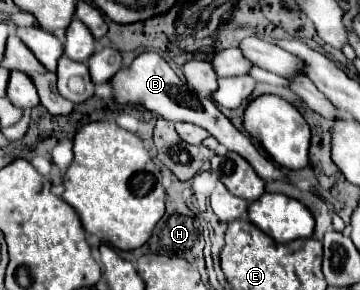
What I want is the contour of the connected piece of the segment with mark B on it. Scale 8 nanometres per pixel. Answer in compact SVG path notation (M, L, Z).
M143 52L139 54L129 68L121 68L111 80L113 86L113 100L117 104L139 104L167 120L173 122L189 122L189 124L197 124L201 128L205 128L213 138L217 138L225 148L229 148L231 152L237 152L239 156L243 156L253 170L265 180L265 182L273 182L273 180L287 180L287 176L269 160L265 158L255 146L253 142L241 134L229 120L227 116L215 106L215 102L207 96L207 94L197 94L195 90L191 90L185 82L179 80L179 76L171 70L171 66L155 52Z

